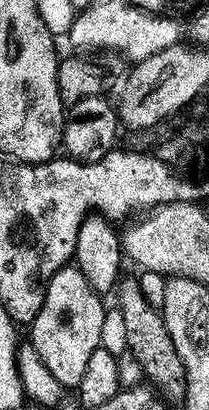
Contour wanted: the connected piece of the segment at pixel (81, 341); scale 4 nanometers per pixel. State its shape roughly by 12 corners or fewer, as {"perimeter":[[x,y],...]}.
{"perimeter":[[76,266],[44,285],[31,343],[73,390],[107,308]]}

